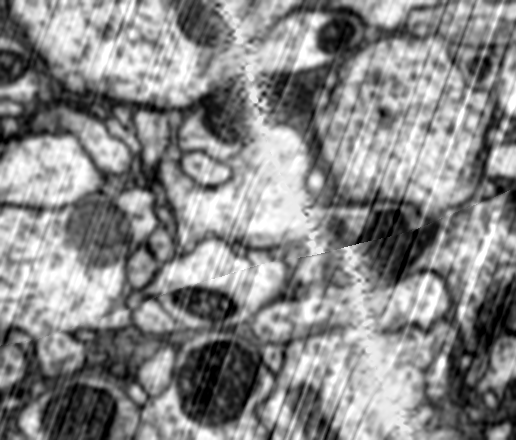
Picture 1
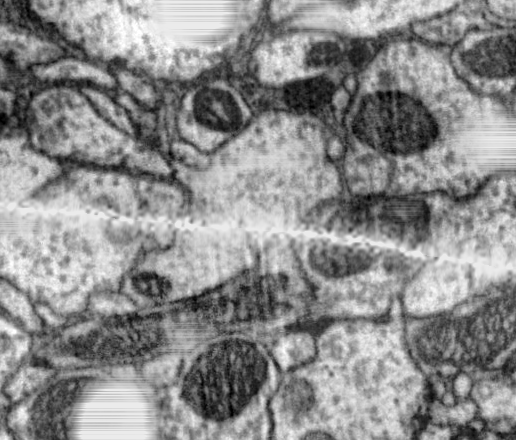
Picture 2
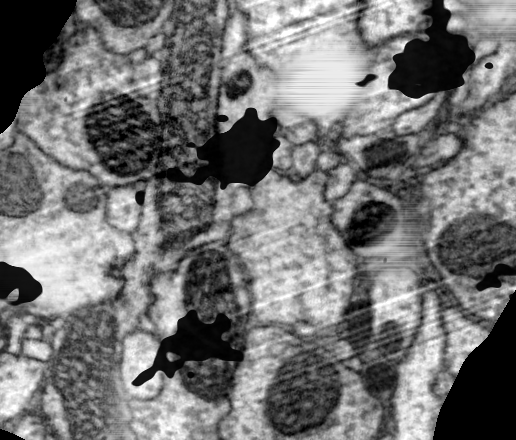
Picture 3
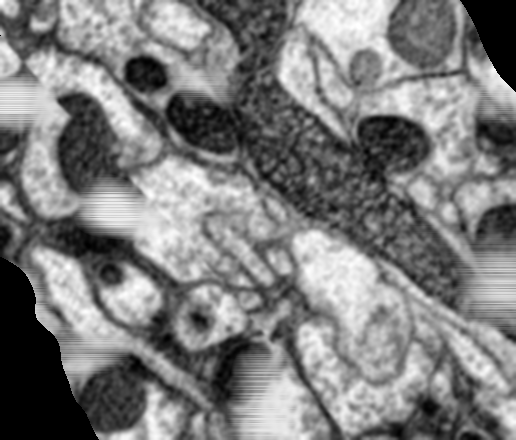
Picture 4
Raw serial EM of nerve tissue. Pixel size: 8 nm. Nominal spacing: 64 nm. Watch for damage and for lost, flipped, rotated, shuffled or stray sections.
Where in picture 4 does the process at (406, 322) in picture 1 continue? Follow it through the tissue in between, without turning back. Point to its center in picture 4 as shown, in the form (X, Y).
(167, 19)

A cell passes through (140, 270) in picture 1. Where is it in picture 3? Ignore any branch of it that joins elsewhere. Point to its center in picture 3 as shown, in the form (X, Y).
(297, 130)

